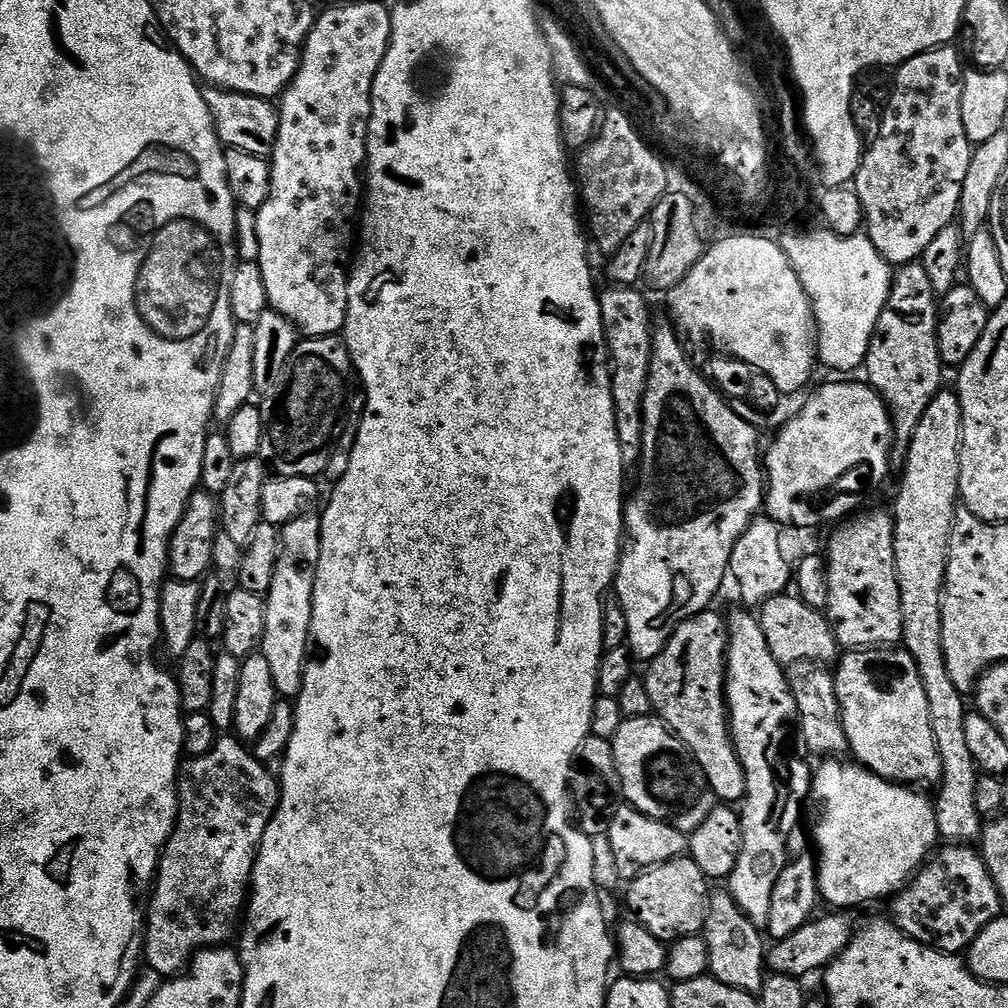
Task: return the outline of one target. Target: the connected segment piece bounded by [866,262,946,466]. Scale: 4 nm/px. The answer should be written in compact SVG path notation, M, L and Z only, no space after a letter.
M913 262L895 269L892 278L892 289L888 295L886 306L878 318L878 326L872 335L872 341L868 347L867 383L871 384L888 405L892 414L892 431L894 433L894 447L892 449L891 463L903 465L908 455L908 447L914 438L914 430L918 430L918 422L922 422L922 414L926 414L926 406L940 391L944 380L945 365L940 363L938 354L938 338L936 327L940 321L938 307L938 294L934 286L930 284L930 277L926 274L923 263Z

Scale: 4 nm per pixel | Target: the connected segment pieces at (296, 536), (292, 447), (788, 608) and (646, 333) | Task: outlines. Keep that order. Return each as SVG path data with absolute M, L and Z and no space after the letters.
M305 514L283 525L280 534L280 557L274 580L265 599L266 630L262 654L274 674L274 686L284 698L299 696L304 681L304 665L310 655L310 622L316 567L320 557L320 516Z
M339 335L304 338L290 354L290 362L286 366L286 382L284 389L266 408L264 417L264 433L260 443L259 455L270 465L277 476L324 476L326 466L330 462L330 454L338 443L338 433L342 427L342 418L348 415L348 383L354 380L352 359L343 339Z
M781 594L770 598L765 604L759 605L758 619L762 634L766 634L770 654L774 654L779 664L795 666L811 662L817 666L828 666L837 659L836 636L832 633L832 625L828 623L827 615L806 606L806 602L799 595Z
M610 286L608 288L606 291L603 289L599 297L604 339L607 342L611 362L611 396L614 398L615 429L618 430L622 462L626 468L634 468L639 465L641 458L641 438L644 433L643 404L649 378L654 322L650 320L650 308L645 298L638 292L639 289L632 286Z

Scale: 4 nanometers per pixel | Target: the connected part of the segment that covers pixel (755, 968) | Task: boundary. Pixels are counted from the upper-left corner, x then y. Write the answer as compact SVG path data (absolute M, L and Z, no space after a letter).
M713 891L708 902L708 913L704 915L702 937L708 947L707 971L718 982L734 986L738 990L759 993L766 975L766 943L761 929L742 911L727 891Z

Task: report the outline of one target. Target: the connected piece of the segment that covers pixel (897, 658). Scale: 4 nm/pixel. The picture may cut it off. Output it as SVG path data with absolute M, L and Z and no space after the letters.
M902 646L848 650L839 657L834 675L842 726L848 739L848 752L856 755L853 757L875 776L909 786L935 785L942 775L942 762L934 742L934 730L930 726L930 702L926 702L926 690L910 653Z

